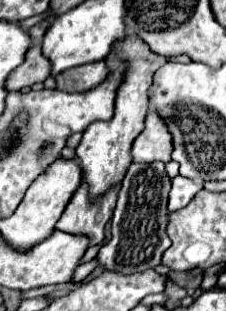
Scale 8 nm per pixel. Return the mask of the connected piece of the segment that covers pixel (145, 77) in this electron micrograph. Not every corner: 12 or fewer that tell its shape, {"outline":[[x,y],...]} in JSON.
{"outline":[[126,37],[106,57],[126,65],[114,117],[76,147],[90,201],[122,183],[144,129],[148,89],[166,57]]}

